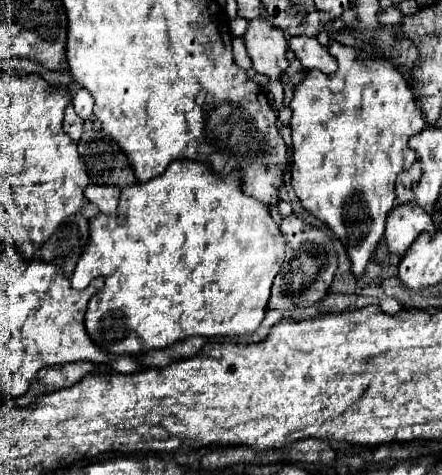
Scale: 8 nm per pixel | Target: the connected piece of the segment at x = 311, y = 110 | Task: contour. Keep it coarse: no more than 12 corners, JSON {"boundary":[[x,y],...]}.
{"boundary":[[330,42],[290,102],[292,188],[360,278],[426,120],[390,60]]}

